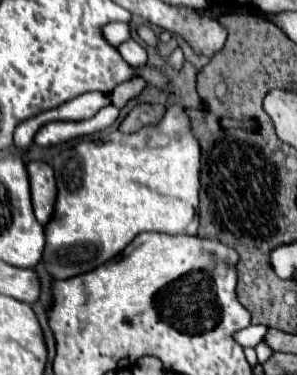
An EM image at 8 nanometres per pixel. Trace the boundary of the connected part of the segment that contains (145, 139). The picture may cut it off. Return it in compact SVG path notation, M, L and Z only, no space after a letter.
M173 104L165 110L161 122L153 128L145 126L135 134L111 132L101 140L79 142L61 150L53 158L53 170L57 180L57 204L53 220L47 224L47 248L43 264L57 280L73 278L95 270L107 260L115 258L125 246L141 232L165 232L165 234L195 234L199 226L199 172L201 150L197 138L191 134L191 122L185 108Z

